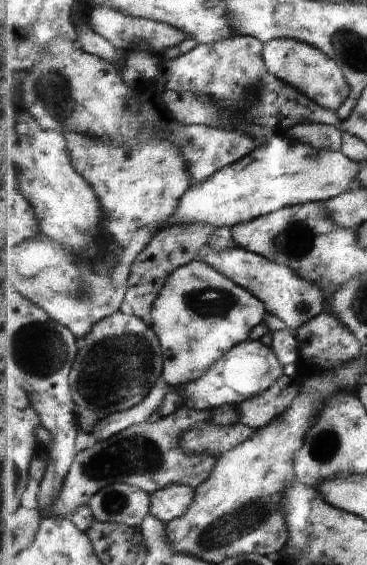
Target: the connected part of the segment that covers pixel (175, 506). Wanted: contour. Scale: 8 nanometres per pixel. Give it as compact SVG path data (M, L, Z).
M176 484L152 494L152 514L165 524L185 516L196 501L197 491L189 485Z

